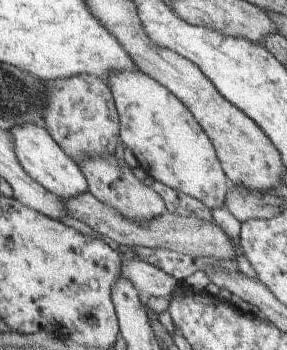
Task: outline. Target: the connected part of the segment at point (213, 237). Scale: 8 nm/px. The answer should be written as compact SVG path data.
M88 190L70 199L62 197L60 201L70 217L82 221L82 223L85 223L90 229L94 229L100 235L116 241L122 250L130 248L164 248L165 250L174 250L192 257L236 258L230 239L216 223L178 214L174 215L168 211L148 221L137 222L123 216L115 207L102 203L102 200L99 200Z

